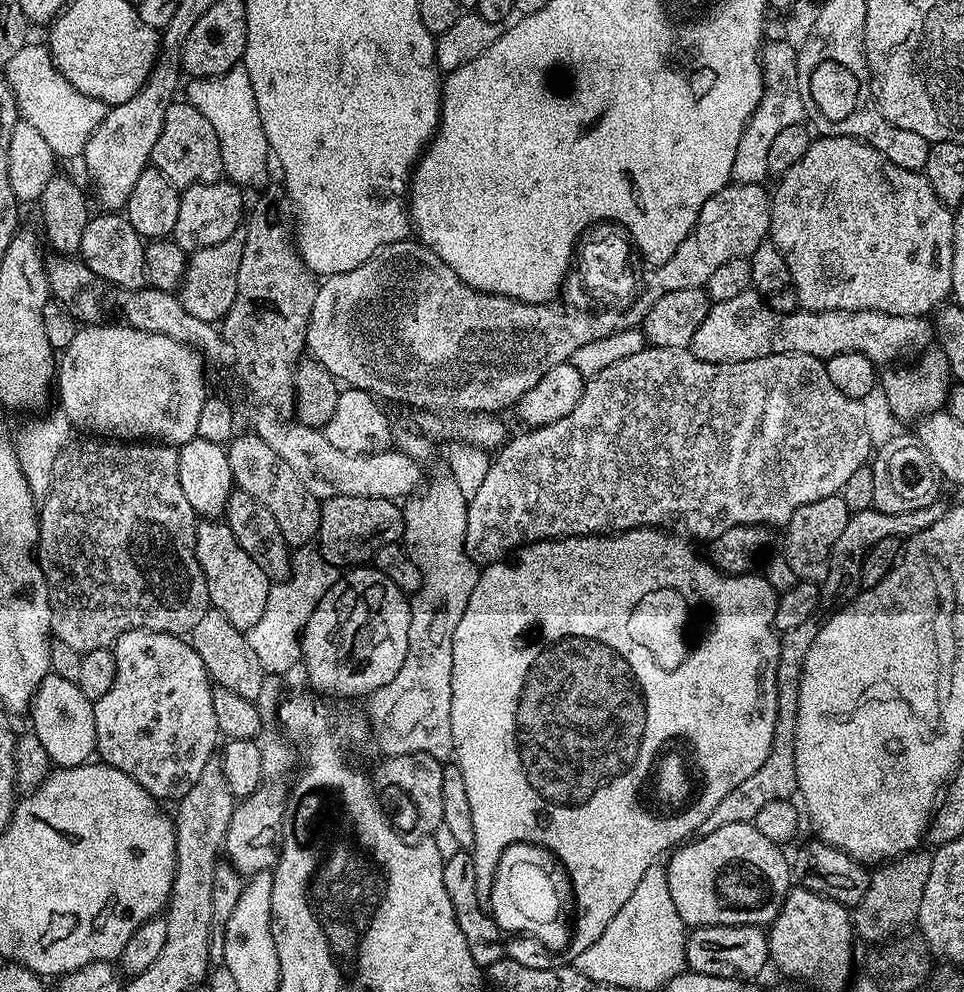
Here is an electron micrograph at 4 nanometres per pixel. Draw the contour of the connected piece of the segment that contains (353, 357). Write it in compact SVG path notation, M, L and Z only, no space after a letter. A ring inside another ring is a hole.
M732 182L729 183L727 188L718 190L718 194L714 194L714 198L710 198L706 202L706 206L702 206L695 228L684 239L682 246L678 246L678 250L674 250L674 258L670 258L670 262L665 264L655 265L648 272L648 277L646 278L647 289L644 291L644 296L641 296L641 304L636 304L634 312L628 315L605 316L600 312L593 312L591 310L579 312L576 308L559 308L559 303L556 302L527 304L509 296L479 292L476 288L471 288L466 282L462 282L458 278L458 274L454 274L454 270L450 270L448 263L442 258L438 258L436 252L427 248L425 244L421 244L419 239L409 238L399 240L393 244L387 244L384 248L376 251L369 260L362 262L362 266L358 266L354 270L346 270L346 274L334 274L327 277L317 287L316 297L314 298L314 310L308 319L307 351L310 353L311 359L318 361L322 366L326 366L328 373L336 377L341 385L350 388L361 388L363 392L368 392L384 402L393 400L396 404L409 404L412 410L427 410L430 412L503 413L503 408L509 407L508 409L511 409L519 404L522 394L526 394L526 390L530 390L530 386L537 384L538 378L542 378L542 374L546 374L546 370L550 370L559 364L569 363L574 350L578 347L585 345L586 342L595 342L608 335L608 333L635 329L637 326L643 325L644 316L654 306L654 302L658 302L658 298L662 298L662 294L670 294L674 290L686 290L687 288L704 288L708 283L710 274L714 274L714 270L718 270L718 266L722 266L722 262L730 262L730 258L751 257L752 252L758 250L758 246L765 243L770 236L768 227L770 226L772 201L769 189L766 190L764 188L766 187L763 183L739 184Z

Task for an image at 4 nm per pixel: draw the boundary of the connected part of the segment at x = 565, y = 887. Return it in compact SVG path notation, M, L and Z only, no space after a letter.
M539 844L510 845L496 867L490 915L495 918L501 932L533 936L544 947L541 949L559 953L571 942L574 927L572 883L567 870L553 853Z

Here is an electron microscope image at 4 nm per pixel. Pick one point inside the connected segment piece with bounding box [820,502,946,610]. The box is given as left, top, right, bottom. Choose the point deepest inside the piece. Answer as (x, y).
(863, 529)

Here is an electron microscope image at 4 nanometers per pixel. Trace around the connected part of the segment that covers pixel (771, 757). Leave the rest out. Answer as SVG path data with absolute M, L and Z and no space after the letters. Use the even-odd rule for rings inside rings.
M815 619L802 622L802 626L794 626L794 630L783 633L779 637L778 670L776 671L776 689L778 690L778 714L776 715L776 740L772 743L770 754L766 754L766 762L755 774L750 774L746 782L734 786L714 810L710 810L710 818L702 822L699 835L714 834L722 826L731 824L751 824L757 814L767 804L775 800L792 800L798 792L798 774L794 754L796 753L796 715L798 714L798 690L802 678L802 666L806 658L806 650L810 650L810 642L818 634L820 624Z

